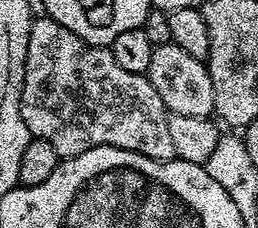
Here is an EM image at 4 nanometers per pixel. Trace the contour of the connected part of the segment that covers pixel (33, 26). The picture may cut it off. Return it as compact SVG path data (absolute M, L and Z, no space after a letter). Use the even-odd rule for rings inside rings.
M35 16L30 23L28 55L20 99L20 115L28 127L31 138L39 137L57 151L59 158L75 157L97 145L111 145L136 151L148 159L172 161L177 158L175 144L168 131L168 110L164 99L156 95L145 75L124 71L110 54L109 48L90 45L80 35L72 35L68 27L60 27L48 16Z

